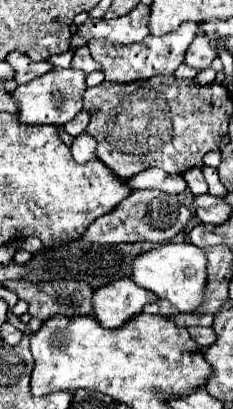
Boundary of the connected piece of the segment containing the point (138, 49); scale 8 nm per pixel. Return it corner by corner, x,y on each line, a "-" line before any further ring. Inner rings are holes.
182,23
174,33
168,33
162,37
148,35
146,41
142,41
142,43
118,45
118,43
110,43
110,41
90,41
88,47
90,47
94,61
98,61
102,65
102,73
104,73
106,81
134,83
134,81
152,79
156,75
172,75
174,69
178,69
178,65
182,63
184,53
196,35
198,35
198,25

